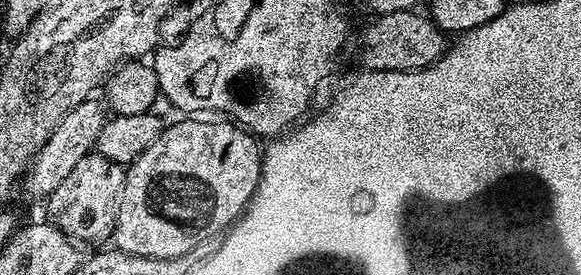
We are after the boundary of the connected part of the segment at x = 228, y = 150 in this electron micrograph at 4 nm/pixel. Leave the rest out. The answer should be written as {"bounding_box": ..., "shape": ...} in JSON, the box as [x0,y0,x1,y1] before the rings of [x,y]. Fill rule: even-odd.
{"bounding_box":[114,117,262,257],"shape":[[[184,117],[181,123],[171,123],[169,122],[164,128],[164,132],[156,138],[154,143],[150,145],[143,153],[141,153],[133,163],[127,164],[124,173],[124,184],[122,185],[122,193],[120,194],[120,204],[118,205],[118,213],[116,214],[116,234],[114,236],[114,247],[115,250],[125,251],[126,253],[138,253],[138,257],[182,257],[182,253],[187,253],[188,250],[194,249],[194,245],[199,245],[201,241],[206,241],[207,239],[212,239],[216,235],[221,234],[225,229],[231,228],[232,224],[244,214],[245,207],[252,199],[252,194],[256,192],[256,186],[260,183],[260,164],[262,162],[262,147],[259,143],[257,136],[253,135],[251,131],[245,131],[243,127],[231,122],[231,121],[220,121],[224,123],[203,123],[203,118],[200,117]]]}

